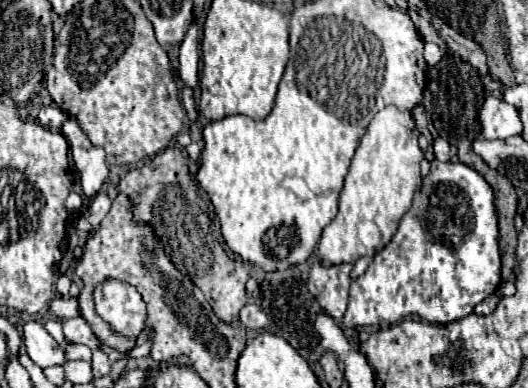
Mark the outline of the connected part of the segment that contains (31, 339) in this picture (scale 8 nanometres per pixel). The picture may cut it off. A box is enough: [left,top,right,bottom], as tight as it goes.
[22,322,64,368]

